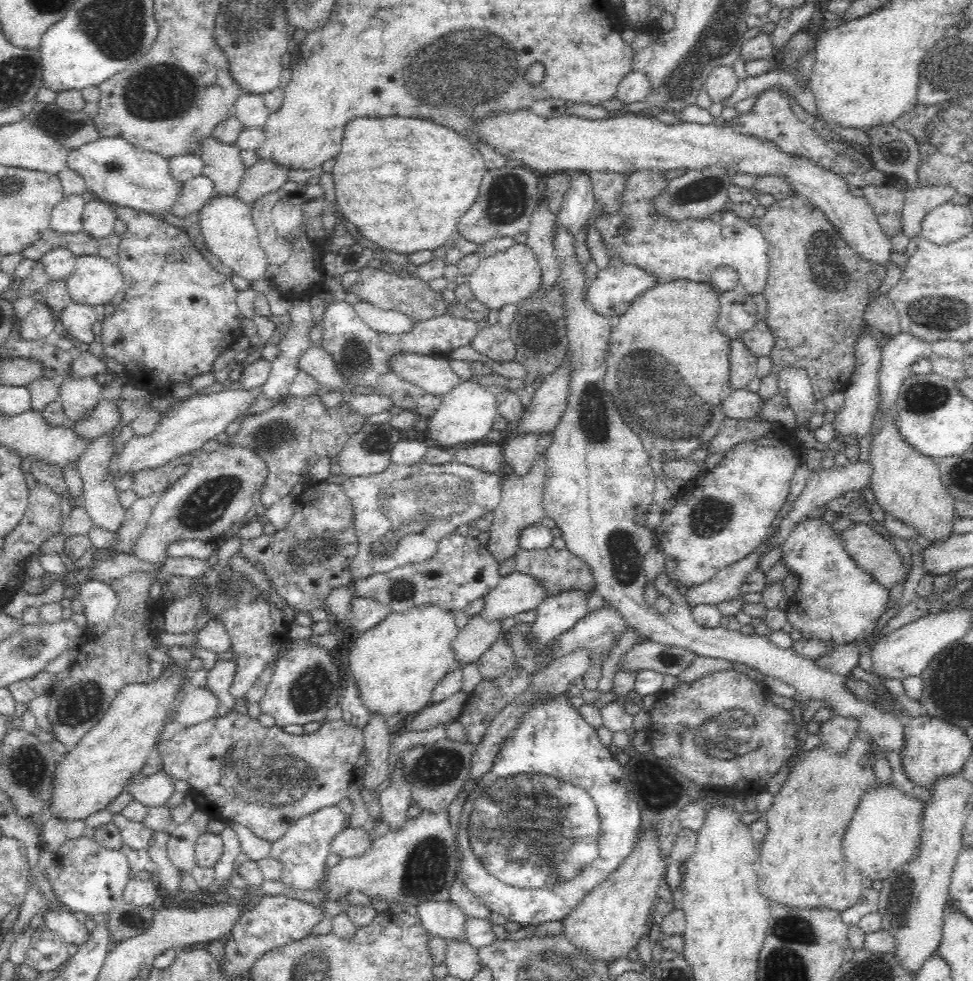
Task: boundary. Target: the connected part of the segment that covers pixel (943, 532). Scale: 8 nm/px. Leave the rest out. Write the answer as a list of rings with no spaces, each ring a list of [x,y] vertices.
[[[886,414],[884,424],[874,434],[870,444],[869,463],[871,479],[869,489],[876,495],[876,502],[884,513],[890,514],[902,522],[912,525],[918,535],[929,540],[940,541],[952,534],[954,524],[954,502],[941,481],[938,464],[932,457],[921,455],[898,431],[895,416]]]

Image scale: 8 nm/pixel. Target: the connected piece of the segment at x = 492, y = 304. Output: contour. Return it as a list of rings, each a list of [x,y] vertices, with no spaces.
[[[514,243],[504,252],[480,259],[476,270],[468,275],[468,286],[474,293],[474,303],[483,309],[500,310],[504,305],[517,303],[535,294],[541,286],[542,269],[532,249],[524,243]]]

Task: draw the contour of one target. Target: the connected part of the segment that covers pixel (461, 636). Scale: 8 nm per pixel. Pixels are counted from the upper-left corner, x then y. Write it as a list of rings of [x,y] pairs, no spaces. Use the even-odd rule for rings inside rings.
[[[481,613],[472,616],[467,624],[459,629],[452,642],[456,661],[468,664],[477,661],[480,656],[490,651],[496,638],[503,629],[501,620],[486,621]]]

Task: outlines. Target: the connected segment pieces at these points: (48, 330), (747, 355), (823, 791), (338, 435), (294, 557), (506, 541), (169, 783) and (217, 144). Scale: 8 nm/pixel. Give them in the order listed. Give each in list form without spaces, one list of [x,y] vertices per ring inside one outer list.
[[[36,303],[25,319],[21,320],[19,337],[24,340],[53,339],[56,319],[46,303]]]
[[[731,339],[729,352],[731,388],[733,390],[747,388],[757,374],[757,356],[748,351],[742,339]]]
[[[857,733],[843,753],[830,753],[824,743],[805,751],[802,760],[791,768],[790,774],[778,794],[774,795],[772,806],[764,813],[768,823],[768,834],[759,845],[757,856],[758,889],[771,902],[786,904],[790,908],[818,908],[844,912],[854,906],[862,894],[863,875],[851,868],[843,852],[844,832],[858,808],[862,796],[876,786],[874,764],[877,755],[870,749],[870,743]]]
[[[318,394],[307,398],[289,395],[262,414],[246,415],[240,430],[226,440],[226,447],[246,447],[250,451],[254,451],[266,463],[267,479],[260,488],[260,499],[262,499],[262,507],[265,509],[290,495],[292,488],[296,484],[304,482],[304,476],[310,472],[320,458],[328,457],[334,461],[344,449],[346,442],[350,440],[350,436],[358,433],[366,422],[367,418],[353,412],[346,401],[334,408],[325,408],[320,397]]]
[[[325,481],[314,484],[314,489],[303,491],[295,502],[294,516],[284,530],[277,530],[272,536],[263,533],[261,536],[242,540],[238,553],[254,567],[260,564],[269,584],[274,586],[280,598],[295,611],[324,607],[332,590],[340,586],[352,585],[350,560],[356,556],[358,537],[354,528],[353,505],[344,489],[336,483]]]
[[[544,453],[535,456],[534,464],[525,475],[518,475],[506,470],[502,477],[501,498],[494,508],[493,523],[489,528],[490,538],[487,547],[498,562],[514,556],[521,548],[519,545],[520,533],[533,524],[540,523],[546,517],[543,508],[543,482],[546,472],[546,457]]]
[[[162,770],[148,776],[134,774],[125,790],[134,800],[149,807],[165,805],[175,792],[173,778]]]
[[[212,136],[200,140],[198,152],[205,165],[202,174],[212,179],[216,196],[237,193],[246,170],[240,151],[235,144],[224,144]]]

